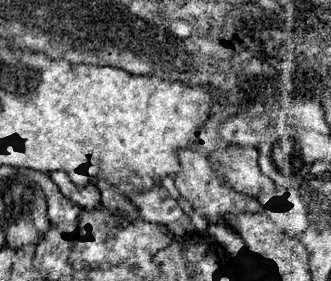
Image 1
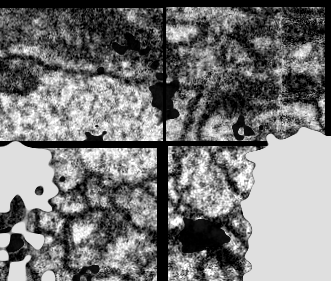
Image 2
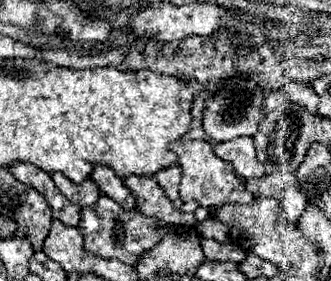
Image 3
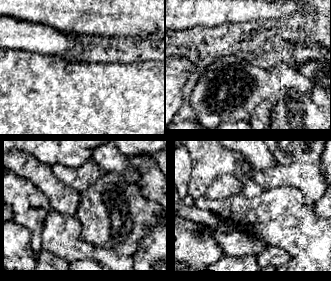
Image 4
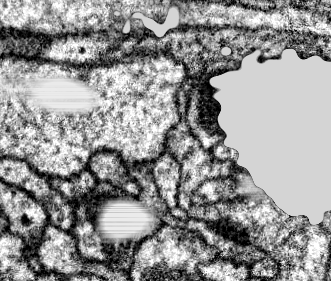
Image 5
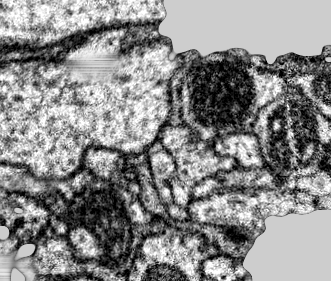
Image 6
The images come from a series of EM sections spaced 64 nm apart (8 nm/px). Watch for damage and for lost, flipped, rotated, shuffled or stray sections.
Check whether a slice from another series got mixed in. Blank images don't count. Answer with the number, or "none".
none

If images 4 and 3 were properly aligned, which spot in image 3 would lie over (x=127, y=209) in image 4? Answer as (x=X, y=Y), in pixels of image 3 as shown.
(x=125, y=223)

